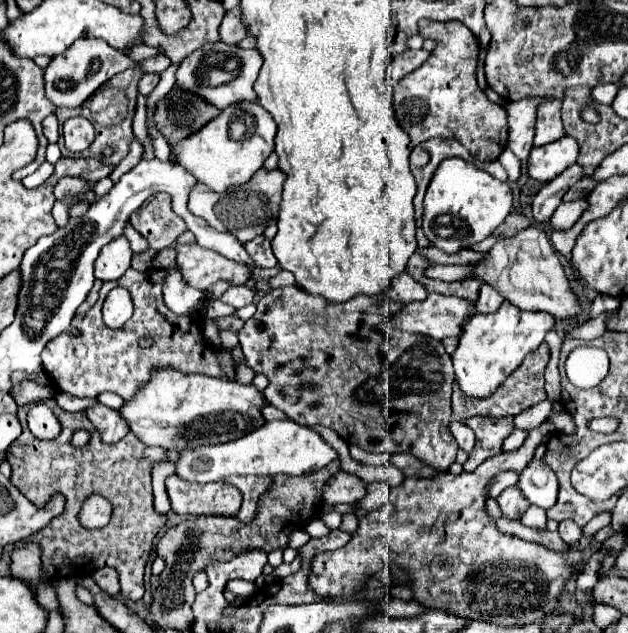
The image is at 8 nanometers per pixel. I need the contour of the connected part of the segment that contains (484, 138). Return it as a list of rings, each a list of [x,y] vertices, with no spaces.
[[[420,20],[418,32],[436,42],[430,58],[394,86],[394,112],[402,130],[410,136],[410,148],[430,138],[462,142],[478,160],[496,160],[506,148],[506,110],[488,100],[476,84],[478,40],[462,22]]]

